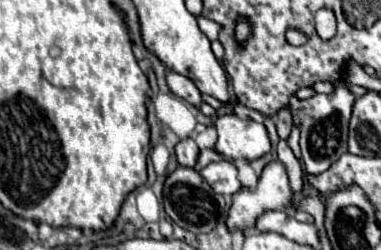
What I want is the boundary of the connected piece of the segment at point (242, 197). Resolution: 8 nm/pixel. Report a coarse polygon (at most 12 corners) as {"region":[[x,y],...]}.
{"region":[[264,166],[254,188],[232,196],[226,228],[254,230],[266,210],[292,206],[286,166]]}

